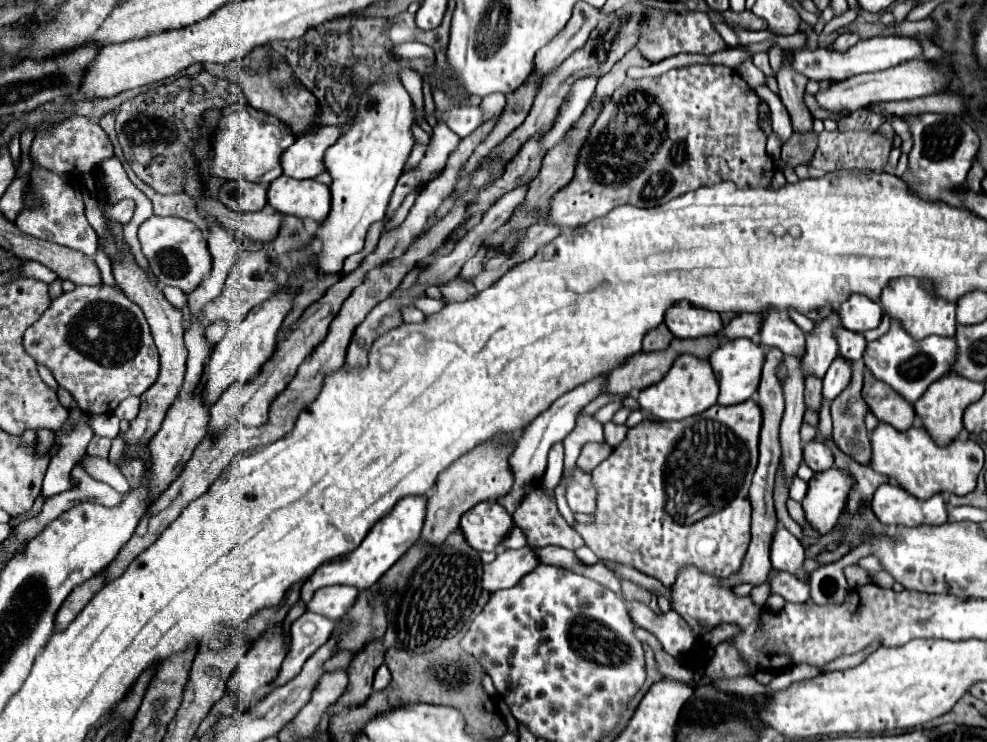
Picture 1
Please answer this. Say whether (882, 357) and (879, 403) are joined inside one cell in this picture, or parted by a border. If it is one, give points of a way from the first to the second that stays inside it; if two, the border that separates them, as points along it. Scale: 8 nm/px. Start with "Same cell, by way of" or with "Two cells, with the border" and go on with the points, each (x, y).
Two cells, with the border (865, 369), (868, 369), (876, 380), (881, 380), (888, 384), (894, 392), (897, 392), (901, 399), (913, 405)

